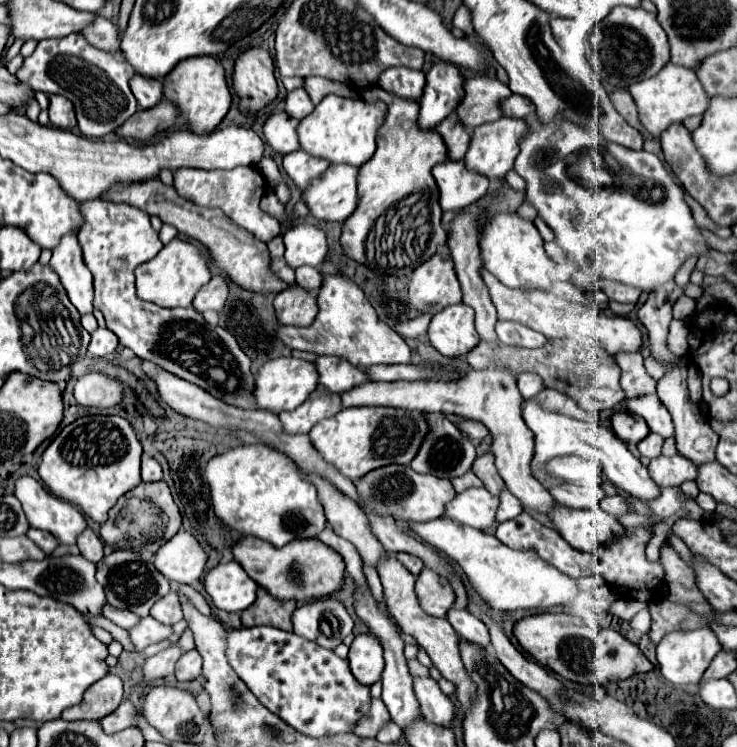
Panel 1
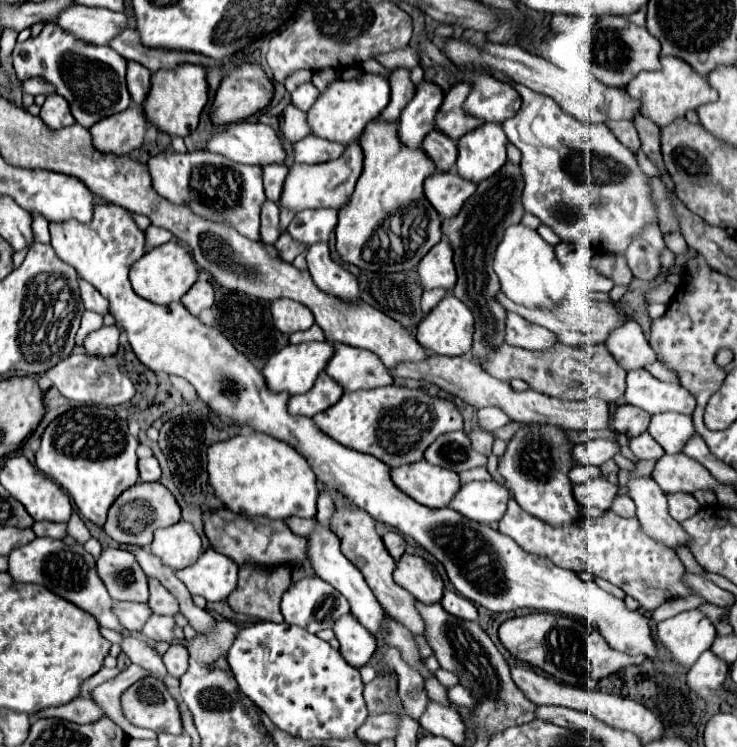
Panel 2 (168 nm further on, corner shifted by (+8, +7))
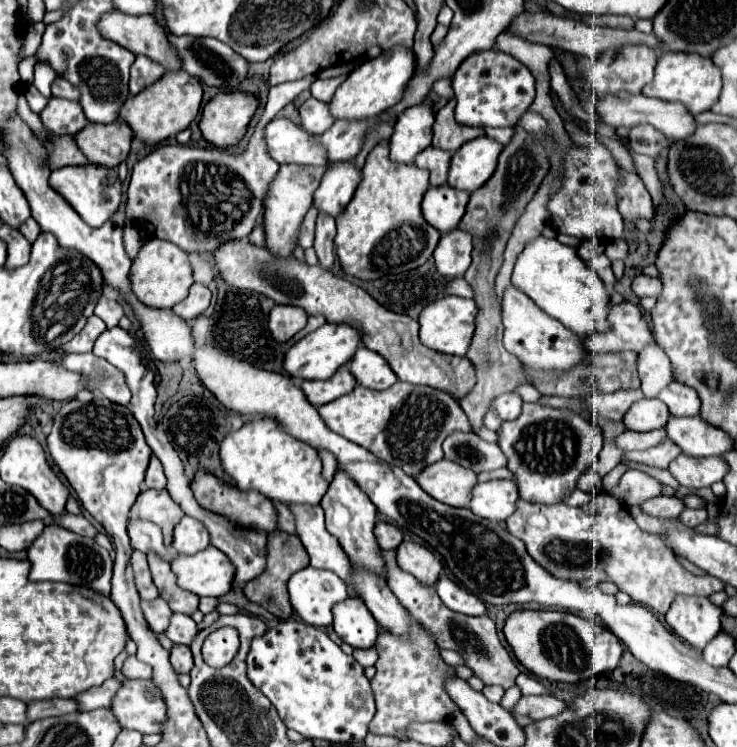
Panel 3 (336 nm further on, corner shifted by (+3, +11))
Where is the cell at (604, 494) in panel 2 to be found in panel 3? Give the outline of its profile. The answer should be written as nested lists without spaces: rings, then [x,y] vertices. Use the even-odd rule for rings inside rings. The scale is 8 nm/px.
[[[628,470],[620,484],[610,490],[618,500],[624,500],[628,502],[630,506],[638,506],[640,502],[646,502],[654,496],[662,496],[662,490],[664,490],[664,484],[658,482],[656,478],[648,476],[646,472],[640,472],[640,470]]]

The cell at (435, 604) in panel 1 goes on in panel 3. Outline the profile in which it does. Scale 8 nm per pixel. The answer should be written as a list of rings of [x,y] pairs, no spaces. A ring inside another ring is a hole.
[[[404,540],[396,548],[396,552],[398,552],[400,568],[404,568],[408,574],[416,576],[420,582],[424,582],[428,586],[436,584],[440,570],[442,570],[442,562],[426,546]]]

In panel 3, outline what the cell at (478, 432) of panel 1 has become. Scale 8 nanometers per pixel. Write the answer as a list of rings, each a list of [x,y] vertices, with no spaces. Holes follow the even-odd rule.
[[[516,392],[500,394],[494,402],[494,408],[502,420],[514,420],[522,412],[522,398]]]

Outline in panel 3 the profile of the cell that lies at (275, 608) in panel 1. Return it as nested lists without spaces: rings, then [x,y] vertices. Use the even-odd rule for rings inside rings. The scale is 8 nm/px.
[[[274,530],[272,534],[268,534],[268,568],[256,580],[250,580],[248,584],[244,584],[246,598],[250,598],[250,602],[264,606],[276,618],[288,620],[294,612],[292,612],[292,604],[290,604],[290,598],[288,598],[286,584],[288,584],[288,580],[294,572],[306,568],[308,564],[310,564],[310,556],[308,556],[304,544],[300,542],[300,538],[296,534]]]

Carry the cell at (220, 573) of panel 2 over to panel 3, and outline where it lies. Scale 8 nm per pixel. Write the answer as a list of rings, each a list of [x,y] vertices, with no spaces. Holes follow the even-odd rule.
[[[214,546],[204,548],[198,554],[176,554],[172,558],[172,572],[178,578],[180,588],[194,592],[196,596],[224,596],[232,588],[234,568],[232,562]]]

